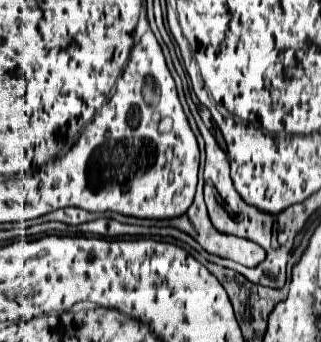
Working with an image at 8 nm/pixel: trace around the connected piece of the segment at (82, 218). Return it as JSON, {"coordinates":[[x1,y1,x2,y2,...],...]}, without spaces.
{"coordinates":[[67,207,67,209,53,211,51,215,45,215,43,219,45,221,61,221,61,223,69,223,69,225,79,225,79,223,93,221,95,214,87,211,79,211,77,207]]}

